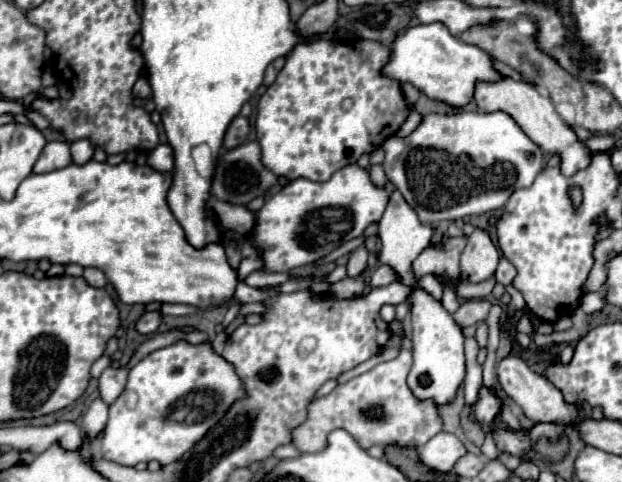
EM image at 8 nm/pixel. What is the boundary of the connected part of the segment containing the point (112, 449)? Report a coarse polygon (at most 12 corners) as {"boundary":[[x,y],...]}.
{"boundary":[[208,342],[150,352],[102,458],[178,460],[240,396]]}

